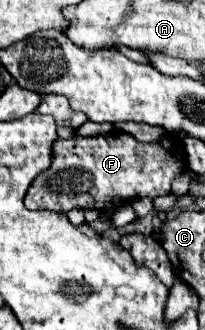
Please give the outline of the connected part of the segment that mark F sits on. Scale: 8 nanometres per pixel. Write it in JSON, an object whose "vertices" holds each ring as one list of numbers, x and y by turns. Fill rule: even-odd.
{"vertices":[[114,130,92,138,56,140,50,168,34,178,24,204,30,210,52,210,58,214,66,214,72,208,108,212,136,198,170,194,174,178,186,170,186,160,176,136,168,134,164,138,160,142,140,142,132,134]]}

